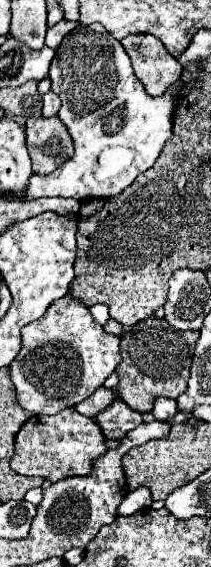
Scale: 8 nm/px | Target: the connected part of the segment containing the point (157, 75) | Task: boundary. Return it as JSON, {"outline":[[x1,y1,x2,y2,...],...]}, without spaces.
{"outline":[[130,35,120,41,132,59,134,73,152,97,162,95,182,75,182,65,166,55,162,41,150,35]]}

